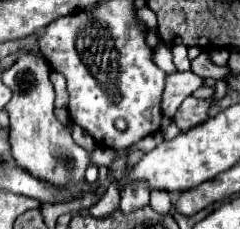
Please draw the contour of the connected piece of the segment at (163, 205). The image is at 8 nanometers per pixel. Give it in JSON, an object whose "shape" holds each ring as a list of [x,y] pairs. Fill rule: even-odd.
{"shape":[[[151,193],[151,207],[157,213],[169,213],[171,211],[171,199],[167,193]]]}

